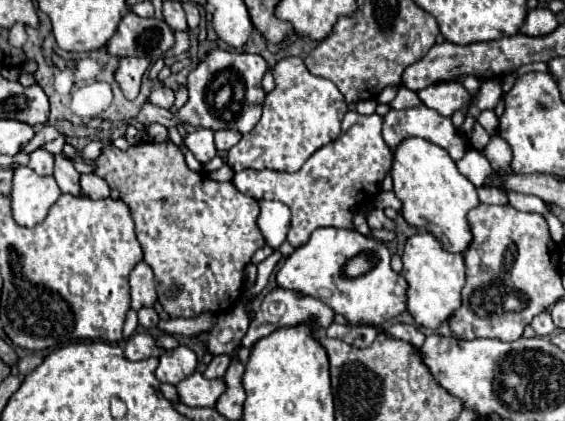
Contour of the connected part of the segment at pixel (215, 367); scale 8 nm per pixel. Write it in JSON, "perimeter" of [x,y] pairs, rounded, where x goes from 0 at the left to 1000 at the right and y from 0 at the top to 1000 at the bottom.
{"perimeter":[[[395,838],[395,843],[381,843],[377,848],[377,857],[370,862],[370,872],[366,872],[366,881],[359,886],[366,900],[377,900],[377,895],[395,895],[398,891],[398,881],[402,881],[402,872],[409,867],[409,857],[412,857],[412,848],[409,843],[402,843],[402,838]]]}

